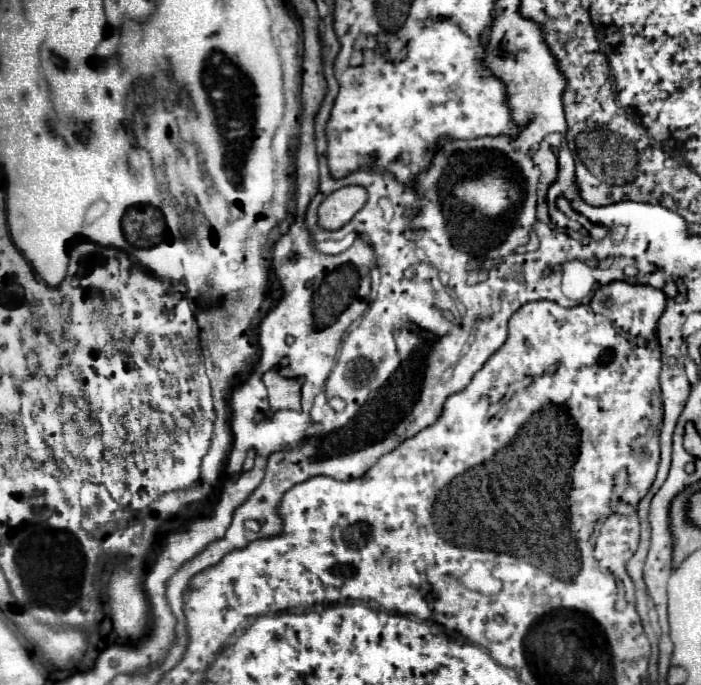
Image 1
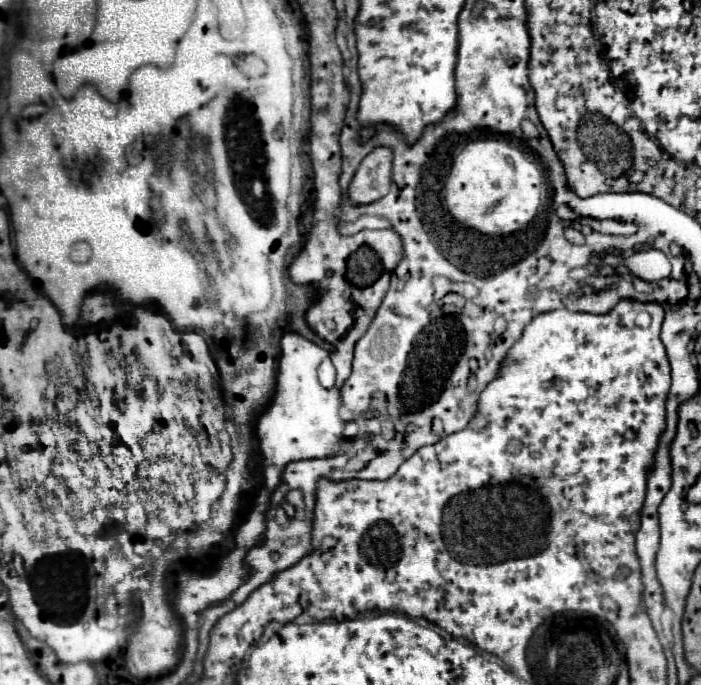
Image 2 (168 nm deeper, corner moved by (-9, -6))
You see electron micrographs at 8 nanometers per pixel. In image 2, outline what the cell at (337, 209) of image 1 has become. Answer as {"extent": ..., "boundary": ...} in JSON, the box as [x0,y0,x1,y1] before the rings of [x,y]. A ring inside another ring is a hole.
{"extent":[350,148,392,204],"boundary":[[[376,148],[368,154],[360,168],[356,170],[354,180],[350,182],[350,200],[354,204],[370,204],[380,200],[390,190],[390,170],[392,170],[392,150]]]}

